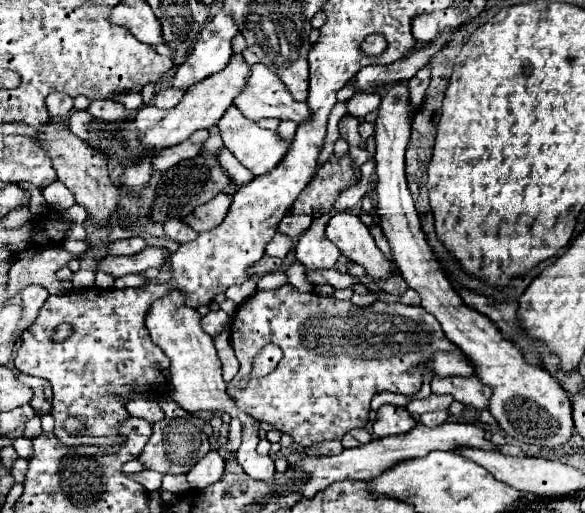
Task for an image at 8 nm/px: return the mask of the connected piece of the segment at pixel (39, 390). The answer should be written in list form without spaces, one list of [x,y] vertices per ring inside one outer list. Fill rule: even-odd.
[[[19,374],[23,378],[23,384],[27,384],[29,388],[33,388],[33,398],[31,398],[31,406],[35,406],[37,412],[45,414],[51,410],[51,384],[45,378],[37,378],[37,376],[27,376],[27,374]]]

